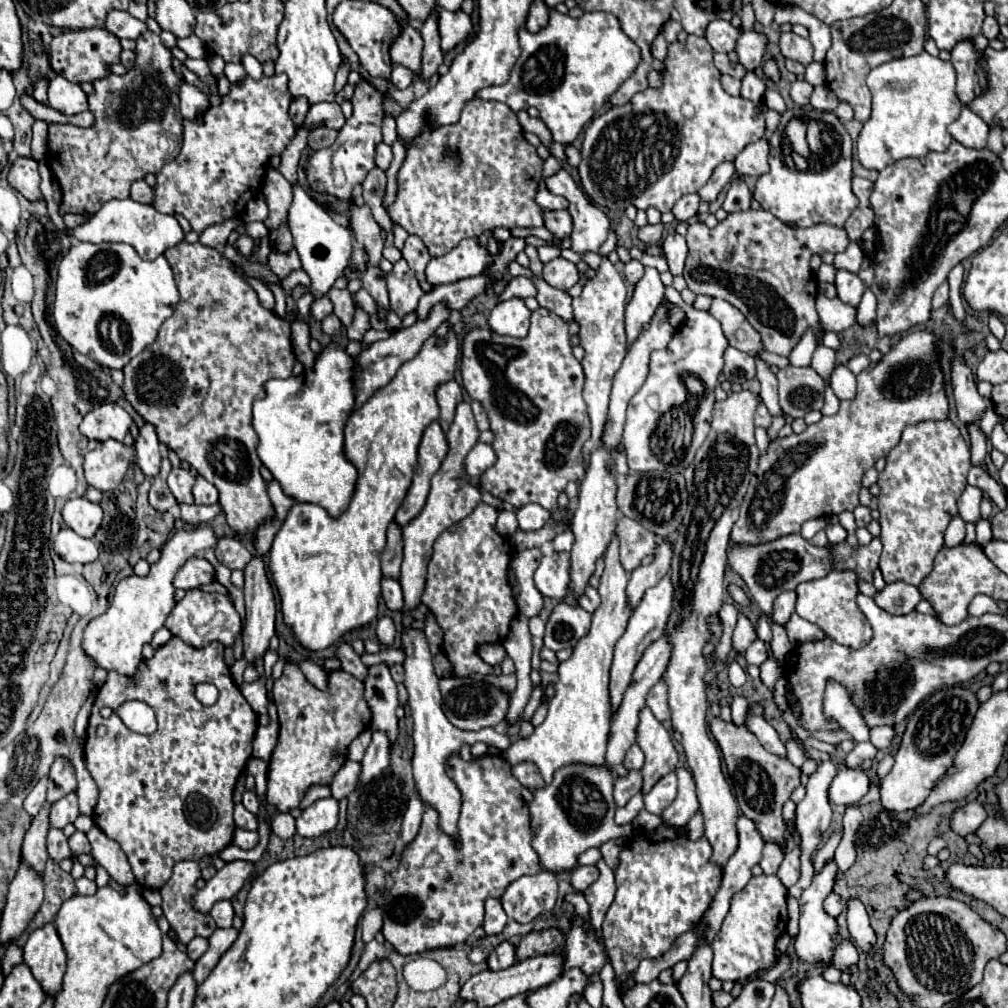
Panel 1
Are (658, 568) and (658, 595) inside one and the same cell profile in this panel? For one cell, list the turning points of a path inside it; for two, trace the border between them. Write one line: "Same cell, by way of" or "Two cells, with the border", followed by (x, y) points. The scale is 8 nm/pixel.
Two cells, with the border (633, 609), (635, 609), (639, 605), (641, 598), (643, 598), (645, 592), (649, 588), (656, 586), (666, 575), (668, 575)

